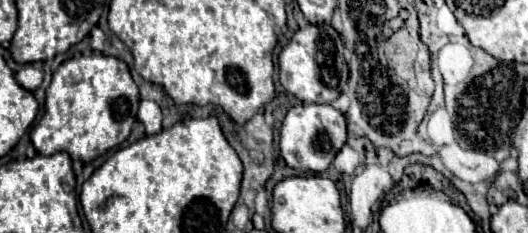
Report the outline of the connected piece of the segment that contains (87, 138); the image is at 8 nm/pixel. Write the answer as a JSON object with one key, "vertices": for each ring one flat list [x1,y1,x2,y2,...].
{"vertices":[[104,54,66,60,52,76,46,90,44,116,30,130,30,140,42,156,68,152,74,160,92,162,130,136,132,124,136,122,138,102,138,86,122,60]]}

